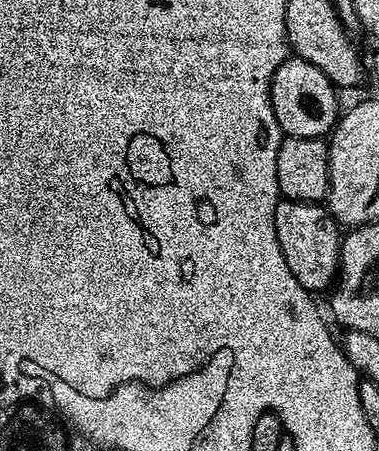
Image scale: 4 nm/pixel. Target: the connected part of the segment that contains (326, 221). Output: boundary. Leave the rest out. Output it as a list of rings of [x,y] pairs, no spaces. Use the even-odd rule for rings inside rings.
[[[279,199],[276,206],[276,238],[280,238],[280,250],[284,254],[284,262],[288,262],[288,270],[292,270],[292,278],[296,278],[296,282],[300,282],[307,292],[325,293],[335,283],[342,242],[340,226],[331,216],[329,208],[321,203]]]

